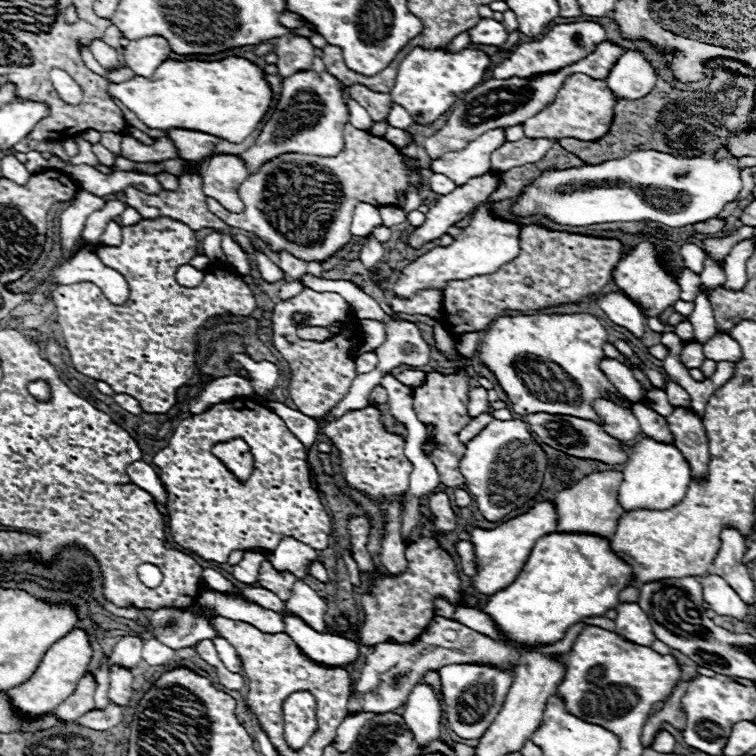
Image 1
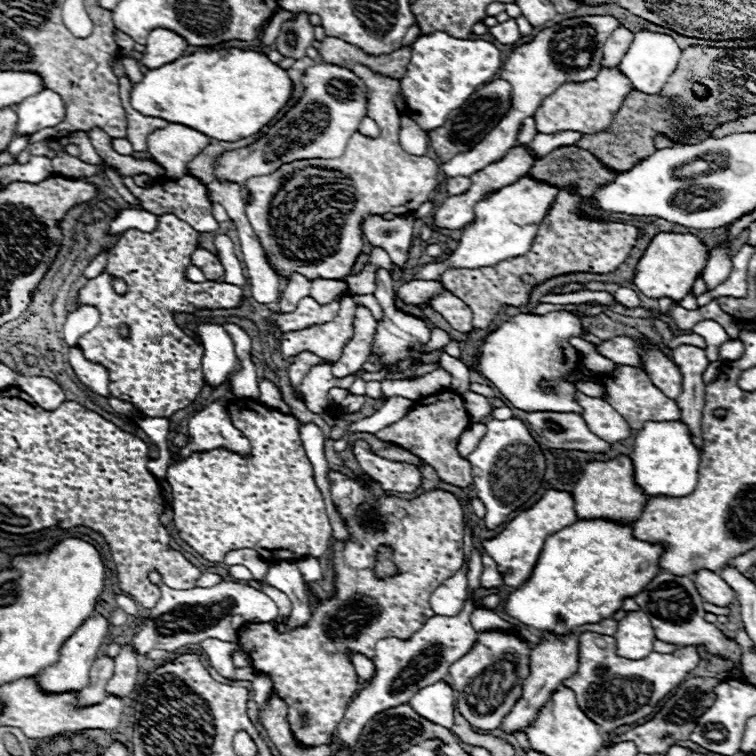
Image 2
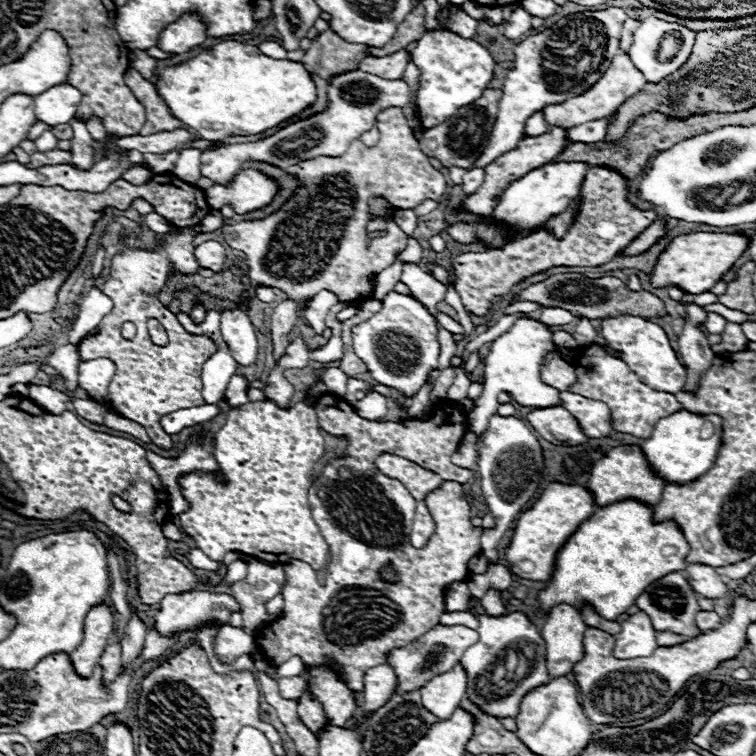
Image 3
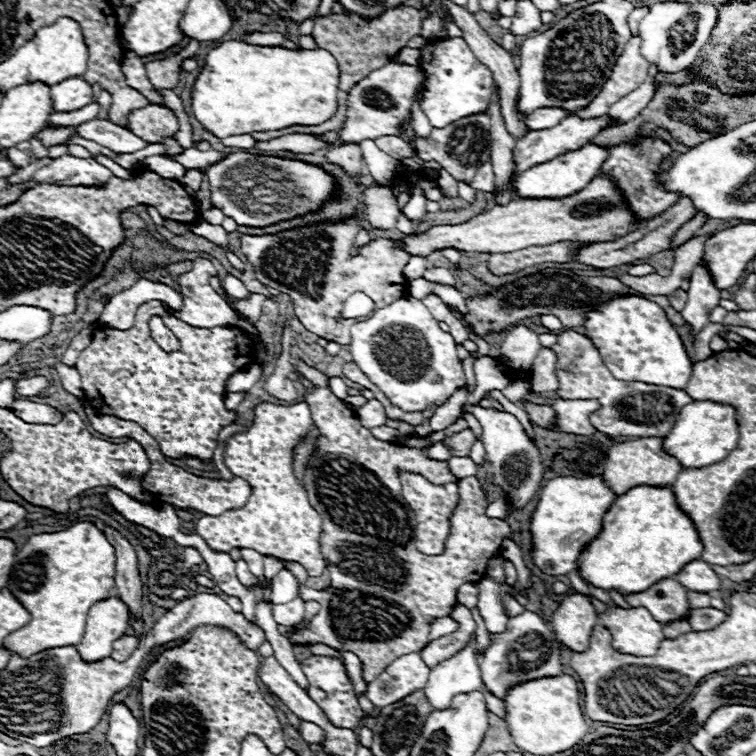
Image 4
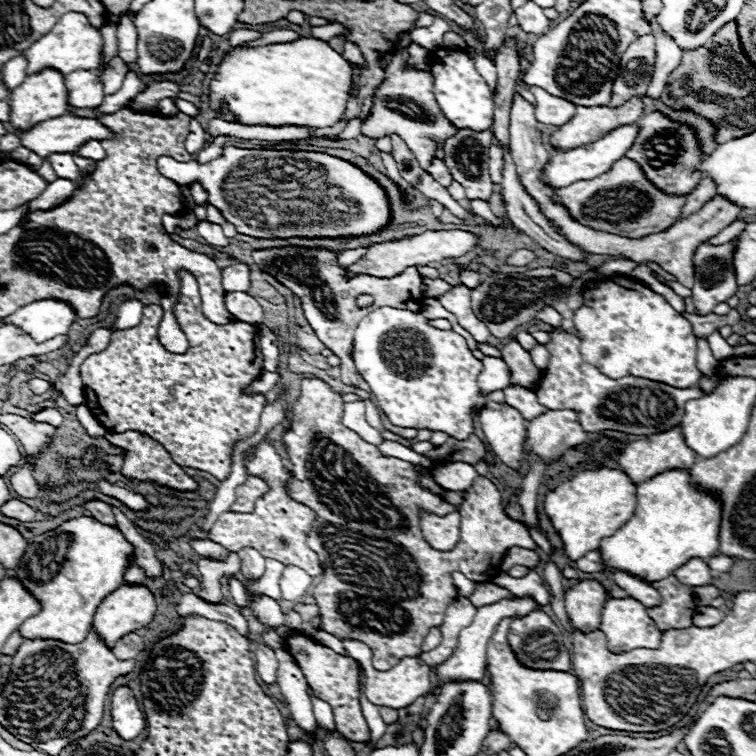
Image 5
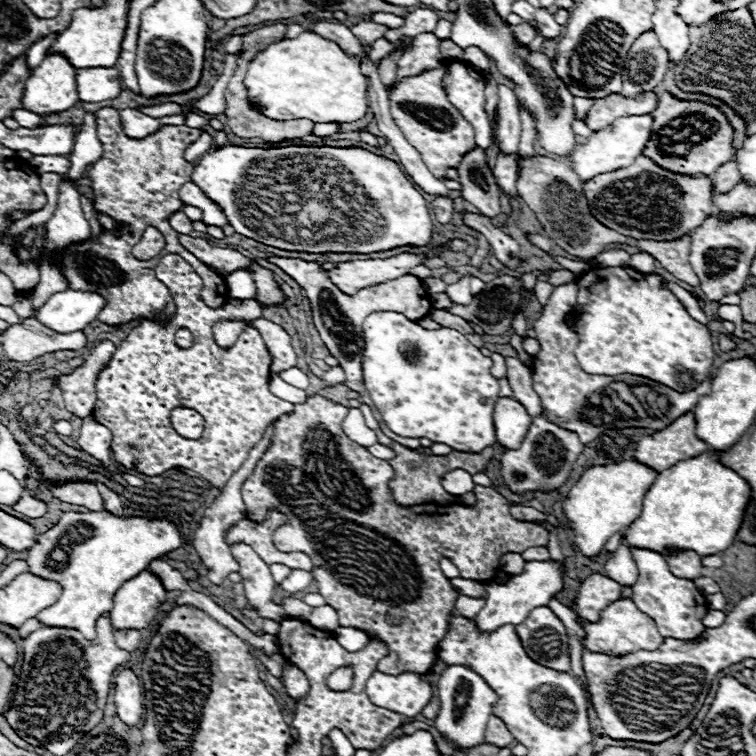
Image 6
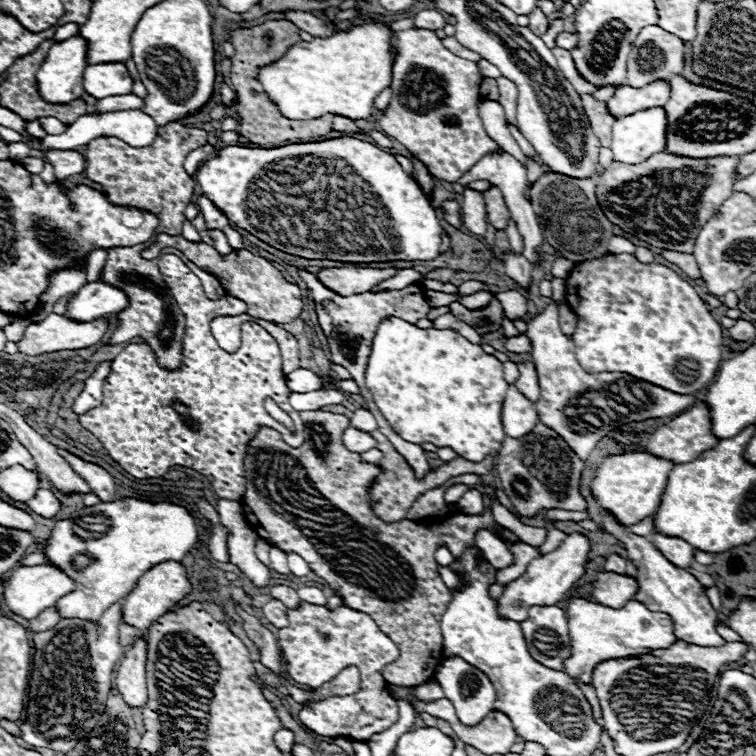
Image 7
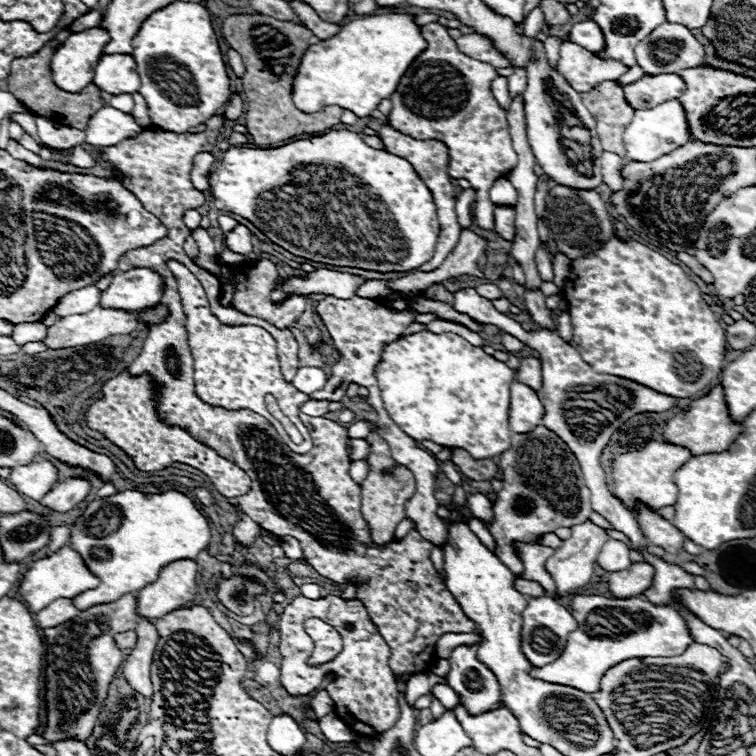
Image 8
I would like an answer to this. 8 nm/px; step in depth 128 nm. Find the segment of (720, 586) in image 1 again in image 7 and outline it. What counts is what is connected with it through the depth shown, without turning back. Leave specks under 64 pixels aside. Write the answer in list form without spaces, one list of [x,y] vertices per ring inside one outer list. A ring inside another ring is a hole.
[[[654,534],[652,542],[664,554],[664,558],[668,558],[674,566],[680,566],[682,570],[692,566],[692,562],[694,562],[694,548],[688,542],[684,542],[680,538],[662,536],[662,534]]]

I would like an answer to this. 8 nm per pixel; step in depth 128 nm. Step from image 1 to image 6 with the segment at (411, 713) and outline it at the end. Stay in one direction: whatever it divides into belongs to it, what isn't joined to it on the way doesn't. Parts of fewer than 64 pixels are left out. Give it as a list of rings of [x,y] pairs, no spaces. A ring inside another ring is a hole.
[[[552,560],[548,562],[526,562],[524,572],[518,576],[512,576],[510,584],[494,584],[494,582],[486,582],[486,590],[488,590],[488,600],[484,604],[484,608],[478,612],[476,616],[476,626],[482,632],[492,632],[504,624],[520,624],[528,618],[528,614],[536,608],[536,606],[546,606],[550,602],[552,596],[556,596],[562,590],[562,574],[564,568],[560,564],[554,564]]]

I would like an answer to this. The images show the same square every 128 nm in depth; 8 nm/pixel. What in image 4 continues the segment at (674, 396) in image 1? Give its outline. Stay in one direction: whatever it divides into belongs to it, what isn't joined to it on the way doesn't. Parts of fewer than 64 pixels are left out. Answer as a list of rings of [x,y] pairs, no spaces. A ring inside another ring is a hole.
[[[614,296],[604,306],[586,314],[586,334],[596,344],[606,368],[618,380],[638,380],[656,386],[684,390],[692,374],[692,362],[678,332],[658,304],[638,296]]]

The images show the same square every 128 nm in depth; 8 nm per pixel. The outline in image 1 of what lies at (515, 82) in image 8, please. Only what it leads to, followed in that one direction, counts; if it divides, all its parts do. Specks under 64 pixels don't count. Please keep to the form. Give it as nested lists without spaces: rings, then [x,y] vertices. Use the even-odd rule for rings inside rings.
[[[430,174],[430,176],[428,176],[428,180],[426,180],[426,184],[428,184],[428,188],[430,188],[432,192],[442,194],[442,196],[456,188],[456,186],[454,186],[452,182],[448,182],[448,178],[446,178],[446,176],[442,176],[442,174]]]

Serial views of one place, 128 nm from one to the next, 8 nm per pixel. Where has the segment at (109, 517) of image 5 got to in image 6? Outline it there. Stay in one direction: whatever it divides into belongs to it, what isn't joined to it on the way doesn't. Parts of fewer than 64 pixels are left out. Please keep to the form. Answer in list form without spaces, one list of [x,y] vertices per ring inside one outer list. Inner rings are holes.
[[[70,482],[64,486],[56,486],[56,488],[52,488],[52,494],[64,502],[86,506],[92,512],[104,510],[104,500],[102,500],[98,488],[88,482]]]

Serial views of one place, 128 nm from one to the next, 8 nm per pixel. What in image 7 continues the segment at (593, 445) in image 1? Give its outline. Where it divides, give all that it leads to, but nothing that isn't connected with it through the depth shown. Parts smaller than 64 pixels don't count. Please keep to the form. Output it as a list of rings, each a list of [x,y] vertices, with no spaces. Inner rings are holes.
[[[520,362],[518,364],[520,370],[520,378],[516,380],[516,388],[530,400],[530,402],[538,402],[540,400],[540,386],[538,386],[538,376],[536,376],[536,368],[532,362]]]

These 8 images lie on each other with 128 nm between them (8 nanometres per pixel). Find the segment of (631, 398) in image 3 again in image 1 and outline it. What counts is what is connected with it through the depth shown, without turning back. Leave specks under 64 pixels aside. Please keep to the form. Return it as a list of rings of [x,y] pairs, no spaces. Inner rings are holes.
[[[654,388],[652,392],[646,392],[644,398],[642,398],[642,402],[644,402],[648,408],[656,410],[658,414],[662,414],[662,416],[670,416],[670,414],[674,412],[674,406],[668,402],[666,392],[664,392],[664,390],[658,390],[658,388]]]

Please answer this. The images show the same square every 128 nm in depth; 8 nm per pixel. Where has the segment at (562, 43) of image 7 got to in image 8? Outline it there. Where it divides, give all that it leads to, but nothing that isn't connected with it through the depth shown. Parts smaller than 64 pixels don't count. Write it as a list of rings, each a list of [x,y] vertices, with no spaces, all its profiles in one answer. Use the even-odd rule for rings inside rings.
[[[590,20],[574,24],[572,30],[570,30],[568,40],[576,42],[578,46],[584,46],[590,52],[598,52],[598,50],[604,48],[604,36],[602,36],[600,28]]]

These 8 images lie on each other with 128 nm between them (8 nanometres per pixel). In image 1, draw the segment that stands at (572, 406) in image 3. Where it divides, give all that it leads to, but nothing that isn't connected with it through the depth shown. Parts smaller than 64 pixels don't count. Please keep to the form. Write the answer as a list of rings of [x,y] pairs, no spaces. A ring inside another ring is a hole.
[[[596,400],[594,408],[596,408],[598,416],[602,416],[602,420],[604,420],[602,428],[608,434],[612,434],[616,440],[624,442],[624,440],[632,440],[636,434],[640,434],[640,424],[630,410],[620,408],[608,400]]]

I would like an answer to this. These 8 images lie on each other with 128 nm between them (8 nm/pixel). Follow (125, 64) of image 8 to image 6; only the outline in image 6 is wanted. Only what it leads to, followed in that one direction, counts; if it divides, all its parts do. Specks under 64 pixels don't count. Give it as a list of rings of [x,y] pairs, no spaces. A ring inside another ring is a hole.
[[[80,68],[76,70],[76,90],[82,102],[98,104],[120,94],[116,68]]]

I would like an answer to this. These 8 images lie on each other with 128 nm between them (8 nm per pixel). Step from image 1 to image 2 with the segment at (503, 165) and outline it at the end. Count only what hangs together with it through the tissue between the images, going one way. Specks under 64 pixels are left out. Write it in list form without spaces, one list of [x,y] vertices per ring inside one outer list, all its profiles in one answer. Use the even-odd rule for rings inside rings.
[[[560,132],[560,134],[536,134],[532,142],[524,144],[526,150],[530,154],[534,154],[536,158],[544,158],[548,152],[552,152],[554,148],[560,148],[560,146],[570,146],[574,144],[576,140],[580,140],[582,134],[576,134],[576,132]]]

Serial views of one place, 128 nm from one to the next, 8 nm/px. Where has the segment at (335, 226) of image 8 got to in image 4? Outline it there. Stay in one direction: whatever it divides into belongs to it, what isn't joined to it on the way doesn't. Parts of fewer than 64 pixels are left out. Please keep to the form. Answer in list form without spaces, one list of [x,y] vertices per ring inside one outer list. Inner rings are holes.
[[[232,152],[222,162],[210,166],[208,180],[212,206],[244,226],[268,226],[316,210],[334,188],[332,178],[318,166],[246,152]],[[148,156],[148,158],[144,158],[140,162],[140,166],[160,174],[162,178],[176,178],[176,180],[180,180],[184,176],[184,172],[186,172],[186,168],[182,164],[178,164],[178,162],[170,160],[170,158],[164,158],[164,156]]]

